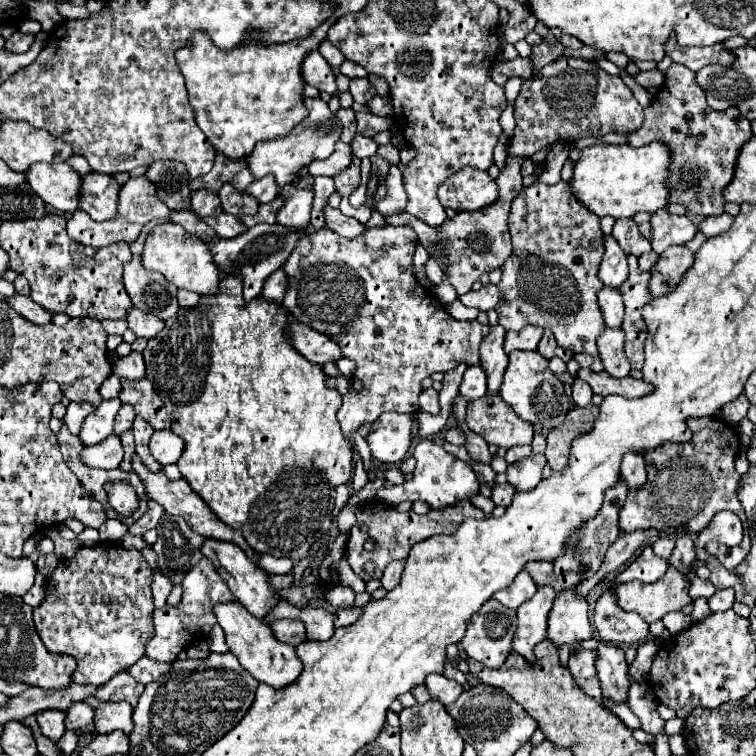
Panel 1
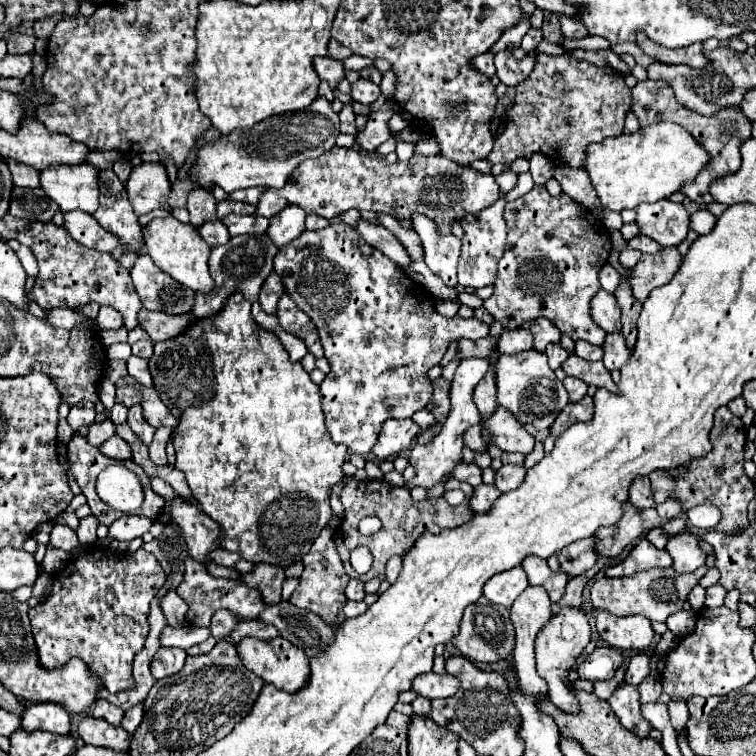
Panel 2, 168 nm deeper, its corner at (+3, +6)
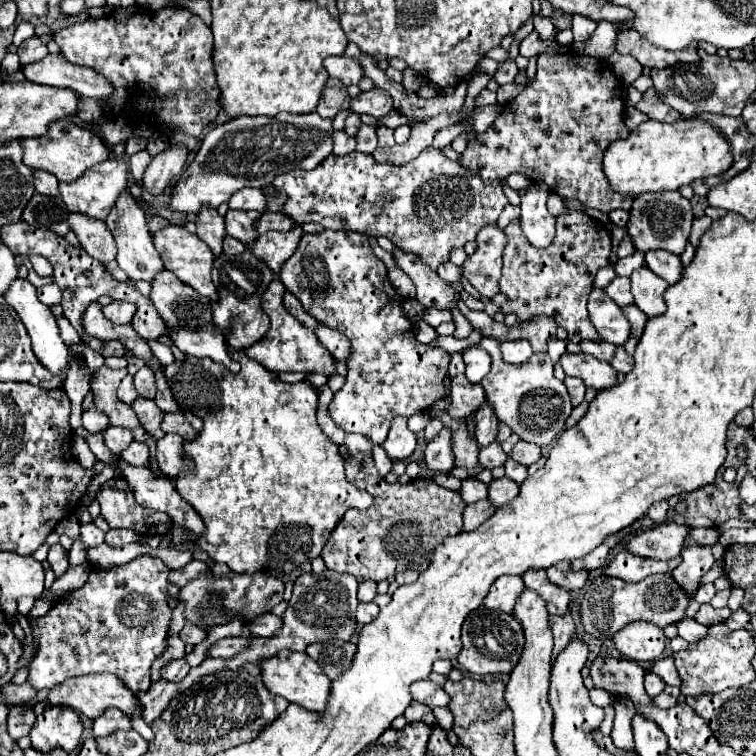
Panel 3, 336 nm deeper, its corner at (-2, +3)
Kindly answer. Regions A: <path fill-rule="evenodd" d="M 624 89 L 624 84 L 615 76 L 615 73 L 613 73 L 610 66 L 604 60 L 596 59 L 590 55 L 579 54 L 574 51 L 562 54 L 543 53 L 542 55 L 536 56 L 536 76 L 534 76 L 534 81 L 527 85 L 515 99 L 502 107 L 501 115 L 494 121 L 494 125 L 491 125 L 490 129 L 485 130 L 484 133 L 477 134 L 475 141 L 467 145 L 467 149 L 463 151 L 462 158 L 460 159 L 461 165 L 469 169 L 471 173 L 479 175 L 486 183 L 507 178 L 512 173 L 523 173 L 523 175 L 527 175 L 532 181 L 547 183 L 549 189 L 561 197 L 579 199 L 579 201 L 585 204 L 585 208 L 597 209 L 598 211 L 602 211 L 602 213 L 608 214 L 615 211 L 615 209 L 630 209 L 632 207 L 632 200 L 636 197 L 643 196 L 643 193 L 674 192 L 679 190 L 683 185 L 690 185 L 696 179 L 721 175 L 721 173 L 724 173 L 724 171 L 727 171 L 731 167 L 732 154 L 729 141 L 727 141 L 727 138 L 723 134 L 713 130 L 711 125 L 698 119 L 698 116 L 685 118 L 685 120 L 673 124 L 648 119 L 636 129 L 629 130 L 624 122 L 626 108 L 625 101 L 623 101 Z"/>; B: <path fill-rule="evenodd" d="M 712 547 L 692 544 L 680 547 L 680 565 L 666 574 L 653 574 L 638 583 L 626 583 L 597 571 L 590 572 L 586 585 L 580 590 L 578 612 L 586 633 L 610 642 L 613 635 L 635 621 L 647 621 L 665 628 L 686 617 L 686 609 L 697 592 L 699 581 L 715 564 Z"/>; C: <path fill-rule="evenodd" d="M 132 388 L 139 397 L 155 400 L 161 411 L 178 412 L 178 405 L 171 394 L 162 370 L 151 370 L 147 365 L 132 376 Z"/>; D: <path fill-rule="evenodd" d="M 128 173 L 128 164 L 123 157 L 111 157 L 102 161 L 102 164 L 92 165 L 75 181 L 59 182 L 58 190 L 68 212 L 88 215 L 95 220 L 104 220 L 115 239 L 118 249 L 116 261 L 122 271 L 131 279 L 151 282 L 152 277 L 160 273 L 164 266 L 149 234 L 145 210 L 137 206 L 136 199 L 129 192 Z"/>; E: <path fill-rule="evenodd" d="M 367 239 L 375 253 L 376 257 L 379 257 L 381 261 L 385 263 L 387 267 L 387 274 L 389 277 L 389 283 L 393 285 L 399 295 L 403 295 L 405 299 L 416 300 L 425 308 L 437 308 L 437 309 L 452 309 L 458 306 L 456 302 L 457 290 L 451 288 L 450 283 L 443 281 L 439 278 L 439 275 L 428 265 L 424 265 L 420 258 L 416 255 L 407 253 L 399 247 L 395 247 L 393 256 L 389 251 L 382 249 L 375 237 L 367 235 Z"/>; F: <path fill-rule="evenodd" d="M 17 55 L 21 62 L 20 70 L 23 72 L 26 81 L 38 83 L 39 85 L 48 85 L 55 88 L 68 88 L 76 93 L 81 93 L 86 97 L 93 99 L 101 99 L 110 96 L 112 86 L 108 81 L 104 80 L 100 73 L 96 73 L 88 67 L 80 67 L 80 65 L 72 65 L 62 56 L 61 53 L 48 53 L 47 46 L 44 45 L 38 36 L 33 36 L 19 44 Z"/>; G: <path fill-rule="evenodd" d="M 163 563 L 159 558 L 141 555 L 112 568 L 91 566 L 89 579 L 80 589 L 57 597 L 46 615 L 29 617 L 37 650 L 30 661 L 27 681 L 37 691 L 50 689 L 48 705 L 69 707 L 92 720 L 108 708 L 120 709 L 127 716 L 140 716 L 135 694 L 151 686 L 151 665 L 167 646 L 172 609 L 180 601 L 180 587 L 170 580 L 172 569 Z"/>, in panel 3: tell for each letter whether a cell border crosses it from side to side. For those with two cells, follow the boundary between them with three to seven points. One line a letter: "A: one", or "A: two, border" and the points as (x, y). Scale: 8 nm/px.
A: two, border (630, 130), (625, 137), (616, 138), (602, 152), (601, 167), (607, 184), (631, 200)
B: two, border (671, 573), (681, 585), (692, 597)
C: two, border (154, 370), (154, 385), (154, 399)
D: two, border (127, 188), (115, 200), (104, 220)
E: two, border (393, 256), (394, 263), (414, 284), (416, 290), (415, 299)
F: two, border (48, 53), (42, 59), (21, 66)
G: two, border (50, 689), (68, 676), (86, 674), (88, 672), (110, 672), (134, 694)

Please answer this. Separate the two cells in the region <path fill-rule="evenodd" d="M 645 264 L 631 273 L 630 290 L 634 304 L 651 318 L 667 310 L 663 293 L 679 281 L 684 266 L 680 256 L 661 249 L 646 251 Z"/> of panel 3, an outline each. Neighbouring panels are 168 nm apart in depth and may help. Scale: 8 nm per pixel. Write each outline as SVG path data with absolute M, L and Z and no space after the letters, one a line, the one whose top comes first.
M652 249L646 251L645 264L648 269L654 271L669 285L673 285L679 281L684 266L680 261L680 256L661 250Z
M646 265L635 269L630 275L630 290L634 304L650 318L661 315L667 310L663 293L669 286L667 281L648 269Z

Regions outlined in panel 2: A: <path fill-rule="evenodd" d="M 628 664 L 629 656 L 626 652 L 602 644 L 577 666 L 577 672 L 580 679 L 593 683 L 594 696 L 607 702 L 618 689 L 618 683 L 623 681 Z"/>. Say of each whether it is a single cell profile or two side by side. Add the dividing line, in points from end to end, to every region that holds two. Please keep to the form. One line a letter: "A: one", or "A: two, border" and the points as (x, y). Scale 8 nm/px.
A: two, border (626, 654), (623, 664), (612, 678), (597, 680), (593, 683)

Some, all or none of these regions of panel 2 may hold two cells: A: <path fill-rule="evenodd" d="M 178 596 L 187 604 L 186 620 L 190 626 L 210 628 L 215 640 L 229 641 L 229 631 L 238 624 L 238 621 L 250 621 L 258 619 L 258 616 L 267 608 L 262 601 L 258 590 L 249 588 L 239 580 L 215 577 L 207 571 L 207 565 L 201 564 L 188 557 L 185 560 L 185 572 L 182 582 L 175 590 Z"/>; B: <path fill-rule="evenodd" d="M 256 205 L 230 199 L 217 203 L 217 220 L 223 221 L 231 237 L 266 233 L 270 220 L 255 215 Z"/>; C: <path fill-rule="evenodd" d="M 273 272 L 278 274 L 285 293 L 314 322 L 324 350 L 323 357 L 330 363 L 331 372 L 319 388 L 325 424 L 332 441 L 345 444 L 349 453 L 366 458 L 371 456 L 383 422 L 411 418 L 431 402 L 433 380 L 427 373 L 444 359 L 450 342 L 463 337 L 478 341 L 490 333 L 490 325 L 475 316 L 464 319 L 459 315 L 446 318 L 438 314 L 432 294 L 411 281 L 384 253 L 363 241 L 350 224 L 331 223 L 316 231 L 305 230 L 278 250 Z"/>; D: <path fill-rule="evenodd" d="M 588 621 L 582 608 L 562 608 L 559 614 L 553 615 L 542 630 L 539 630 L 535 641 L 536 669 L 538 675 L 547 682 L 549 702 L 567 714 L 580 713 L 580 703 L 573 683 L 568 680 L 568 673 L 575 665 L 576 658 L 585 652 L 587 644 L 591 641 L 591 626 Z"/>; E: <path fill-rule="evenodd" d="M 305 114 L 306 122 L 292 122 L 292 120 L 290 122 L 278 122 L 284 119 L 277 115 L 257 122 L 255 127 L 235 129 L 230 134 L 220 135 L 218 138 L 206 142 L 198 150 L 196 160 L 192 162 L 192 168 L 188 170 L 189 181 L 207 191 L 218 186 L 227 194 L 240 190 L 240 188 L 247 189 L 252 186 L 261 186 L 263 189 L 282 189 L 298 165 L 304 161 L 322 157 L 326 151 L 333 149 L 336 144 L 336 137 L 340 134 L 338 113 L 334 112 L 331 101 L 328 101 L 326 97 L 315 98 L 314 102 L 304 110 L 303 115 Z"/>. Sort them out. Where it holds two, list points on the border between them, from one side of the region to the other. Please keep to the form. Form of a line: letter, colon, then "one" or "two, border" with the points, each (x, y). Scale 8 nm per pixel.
A: two, border (239, 620), (227, 609), (219, 609), (211, 617), (209, 626)
B: two, border (254, 215), (230, 213), (223, 220)
C: one
D: one
E: one

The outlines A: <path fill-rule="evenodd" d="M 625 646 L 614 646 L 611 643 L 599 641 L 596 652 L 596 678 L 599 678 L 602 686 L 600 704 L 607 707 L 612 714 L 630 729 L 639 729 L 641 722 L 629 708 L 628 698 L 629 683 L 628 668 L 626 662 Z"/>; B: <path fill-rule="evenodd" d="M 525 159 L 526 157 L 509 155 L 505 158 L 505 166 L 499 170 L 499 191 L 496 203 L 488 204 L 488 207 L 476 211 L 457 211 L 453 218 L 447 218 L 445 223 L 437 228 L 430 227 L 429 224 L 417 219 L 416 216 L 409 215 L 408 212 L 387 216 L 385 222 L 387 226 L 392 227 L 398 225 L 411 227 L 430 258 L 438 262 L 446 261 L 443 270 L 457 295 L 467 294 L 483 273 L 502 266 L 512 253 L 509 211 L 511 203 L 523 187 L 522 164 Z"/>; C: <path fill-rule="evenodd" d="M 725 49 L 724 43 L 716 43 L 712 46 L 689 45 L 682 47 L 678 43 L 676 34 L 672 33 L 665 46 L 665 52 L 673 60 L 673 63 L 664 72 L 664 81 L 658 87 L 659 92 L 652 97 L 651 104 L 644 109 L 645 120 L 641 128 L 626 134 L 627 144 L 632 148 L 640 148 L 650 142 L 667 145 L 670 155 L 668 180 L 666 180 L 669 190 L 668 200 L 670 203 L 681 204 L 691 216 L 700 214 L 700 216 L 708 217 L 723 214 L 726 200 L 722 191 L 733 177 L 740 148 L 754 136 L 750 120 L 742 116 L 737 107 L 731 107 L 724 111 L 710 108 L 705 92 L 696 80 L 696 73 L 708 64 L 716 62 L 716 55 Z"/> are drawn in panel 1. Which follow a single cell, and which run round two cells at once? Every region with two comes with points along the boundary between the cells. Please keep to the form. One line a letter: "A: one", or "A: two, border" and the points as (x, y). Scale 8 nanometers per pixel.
A: two, border (602, 695), (617, 702), (620, 700), (625, 701)
B: one
C: two, border (673, 63), (682, 63), (695, 73)

